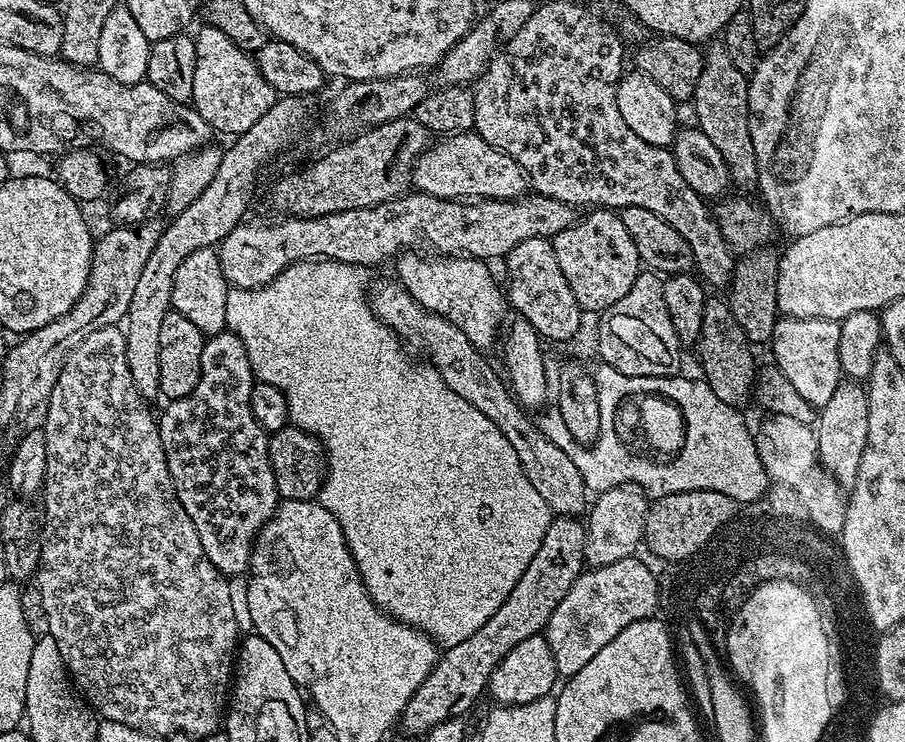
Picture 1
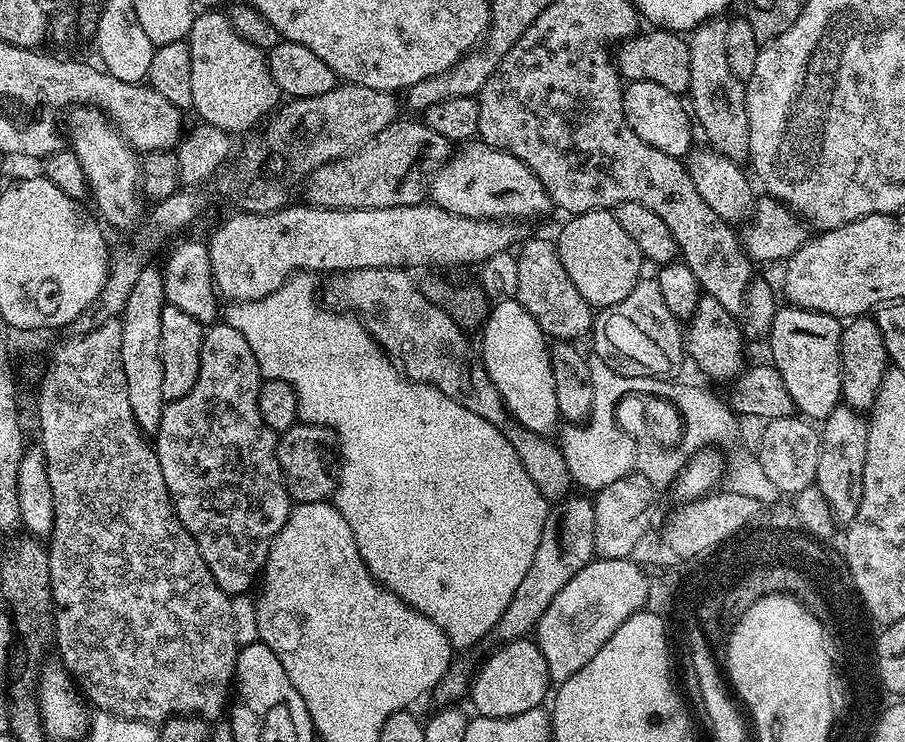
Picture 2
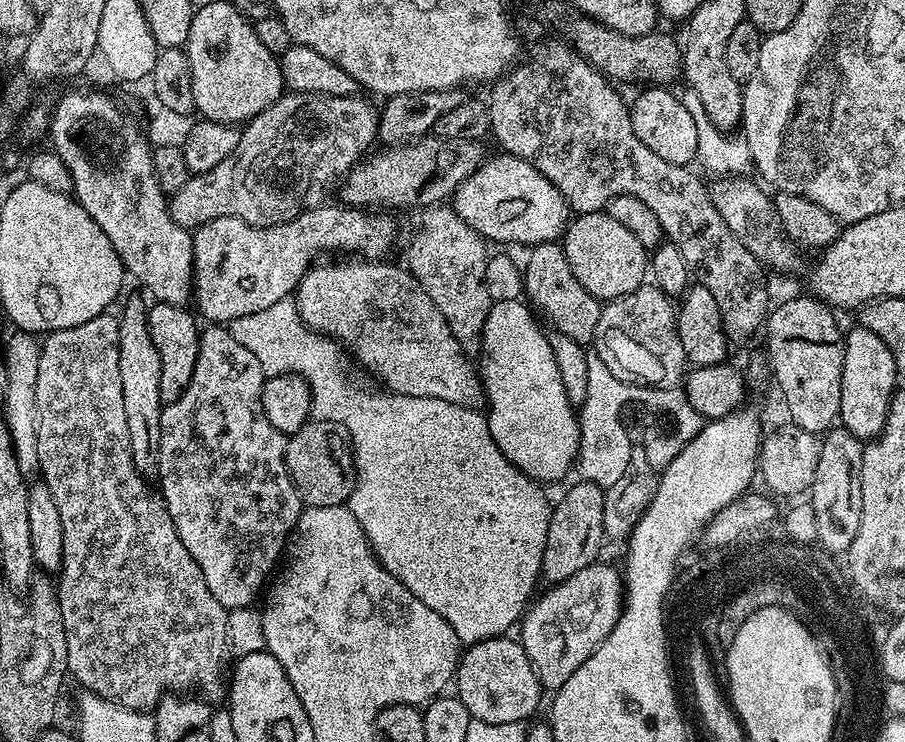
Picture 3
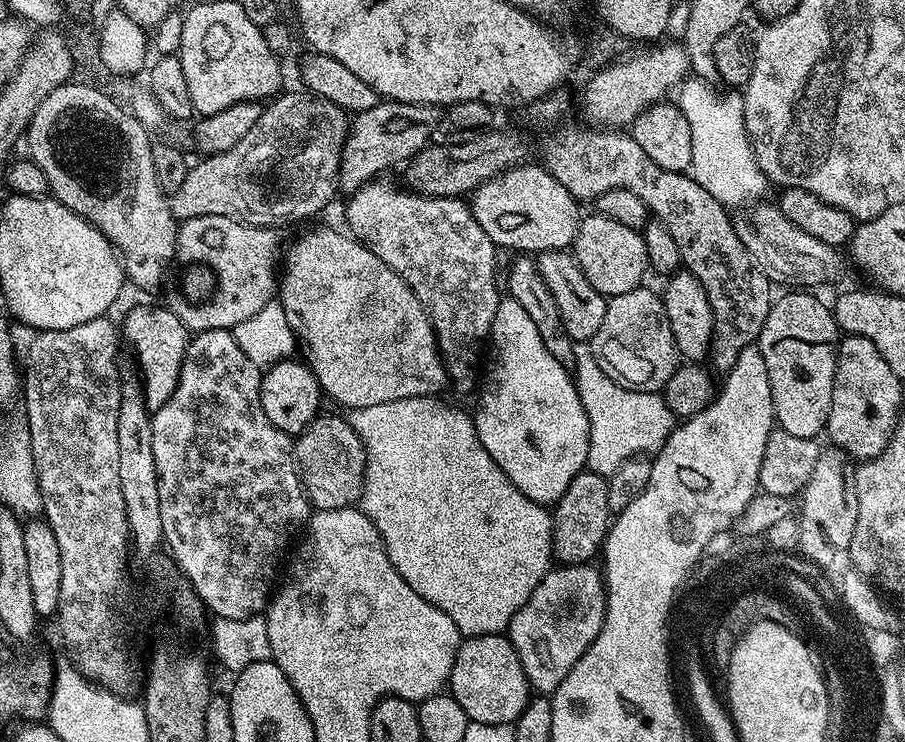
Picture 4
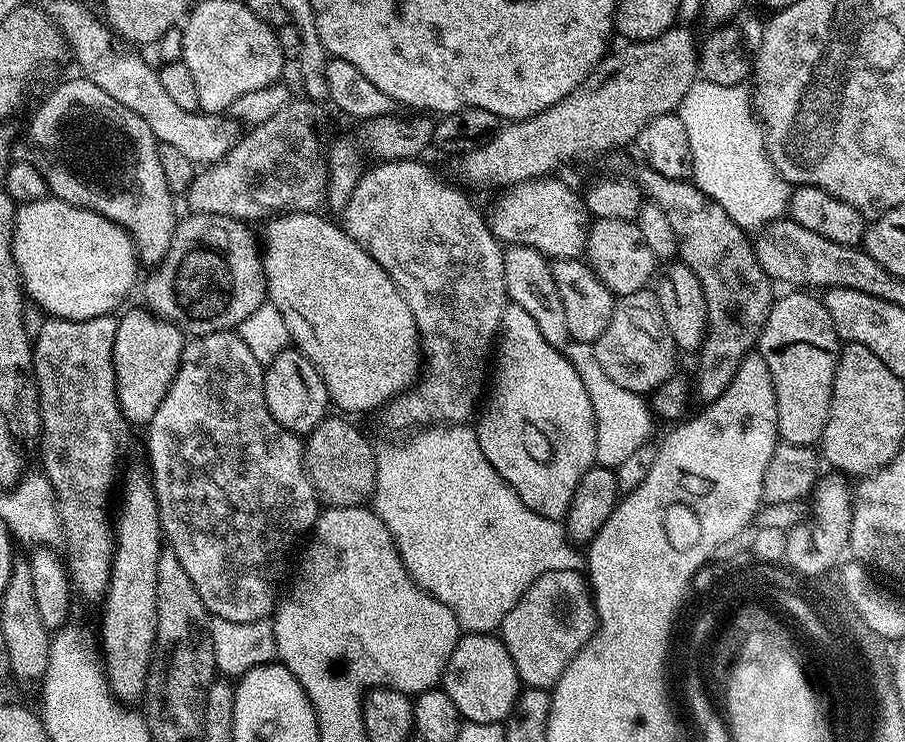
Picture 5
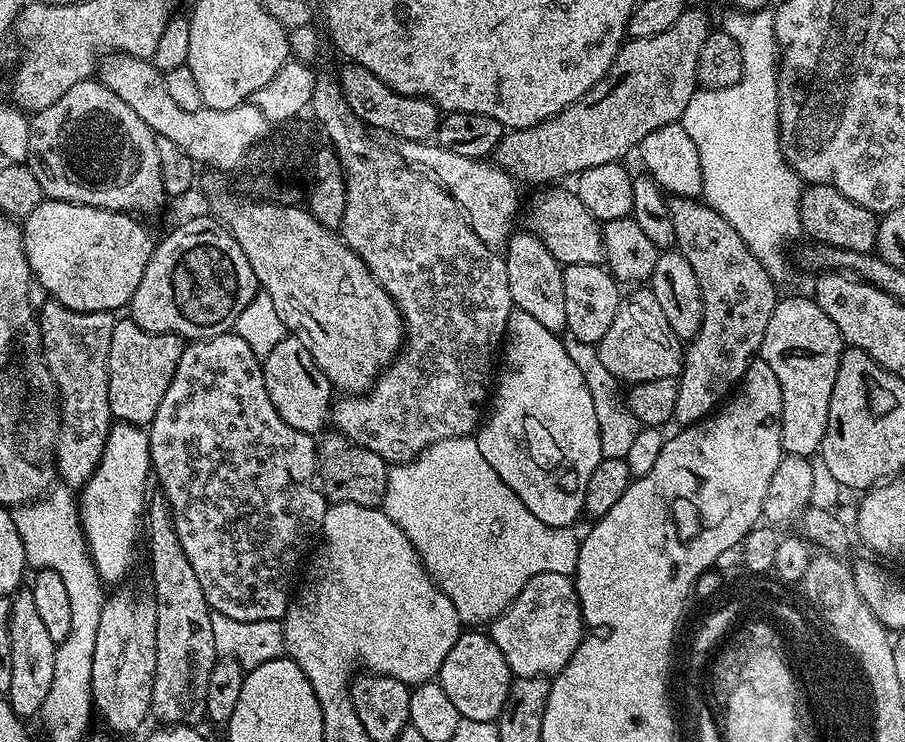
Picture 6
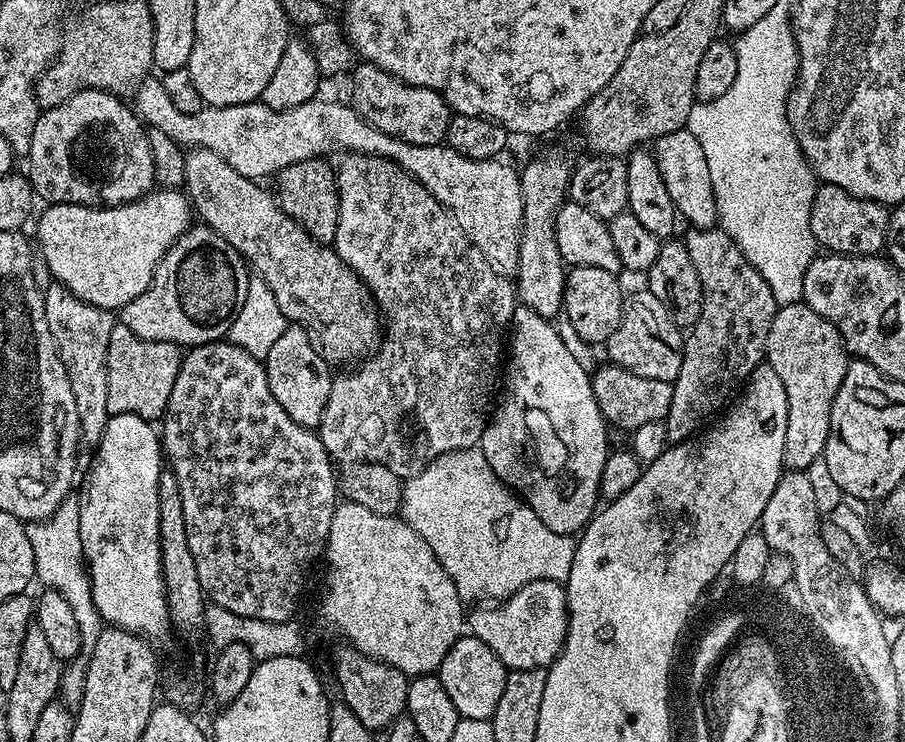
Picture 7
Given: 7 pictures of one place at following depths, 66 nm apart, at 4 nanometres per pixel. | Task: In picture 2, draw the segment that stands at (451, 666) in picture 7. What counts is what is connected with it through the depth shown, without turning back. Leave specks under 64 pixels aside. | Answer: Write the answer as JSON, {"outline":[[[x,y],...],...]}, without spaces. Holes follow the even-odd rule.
{"outline":[[[521,638],[519,640],[509,640],[501,643],[500,648],[496,648],[484,661],[480,668],[475,669],[474,675],[470,681],[470,701],[477,709],[479,715],[489,716],[490,718],[514,718],[514,714],[526,714],[526,710],[534,710],[541,707],[549,699],[550,681],[548,678],[548,667],[546,658],[542,658],[542,650],[536,644],[535,639]]]}

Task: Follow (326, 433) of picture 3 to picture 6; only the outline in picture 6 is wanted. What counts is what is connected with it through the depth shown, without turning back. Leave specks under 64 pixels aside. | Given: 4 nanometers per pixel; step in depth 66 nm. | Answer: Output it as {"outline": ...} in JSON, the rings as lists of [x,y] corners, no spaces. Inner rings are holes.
{"outline":[[[335,430],[329,431],[324,438],[318,444],[318,483],[325,498],[334,504],[350,502],[367,508],[380,508],[388,485],[388,461]]]}

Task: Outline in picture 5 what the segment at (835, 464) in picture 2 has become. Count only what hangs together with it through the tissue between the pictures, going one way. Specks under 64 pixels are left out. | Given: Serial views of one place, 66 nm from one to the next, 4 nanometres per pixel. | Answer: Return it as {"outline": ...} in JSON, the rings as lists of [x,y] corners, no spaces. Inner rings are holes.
{"outline":[[[843,474],[831,475],[819,477],[810,496],[810,515],[803,522],[789,528],[786,533],[786,554],[783,563],[797,577],[820,576],[823,572],[830,571],[840,559],[843,561],[849,551],[848,539],[852,529],[854,492],[850,487],[849,477]]]}

